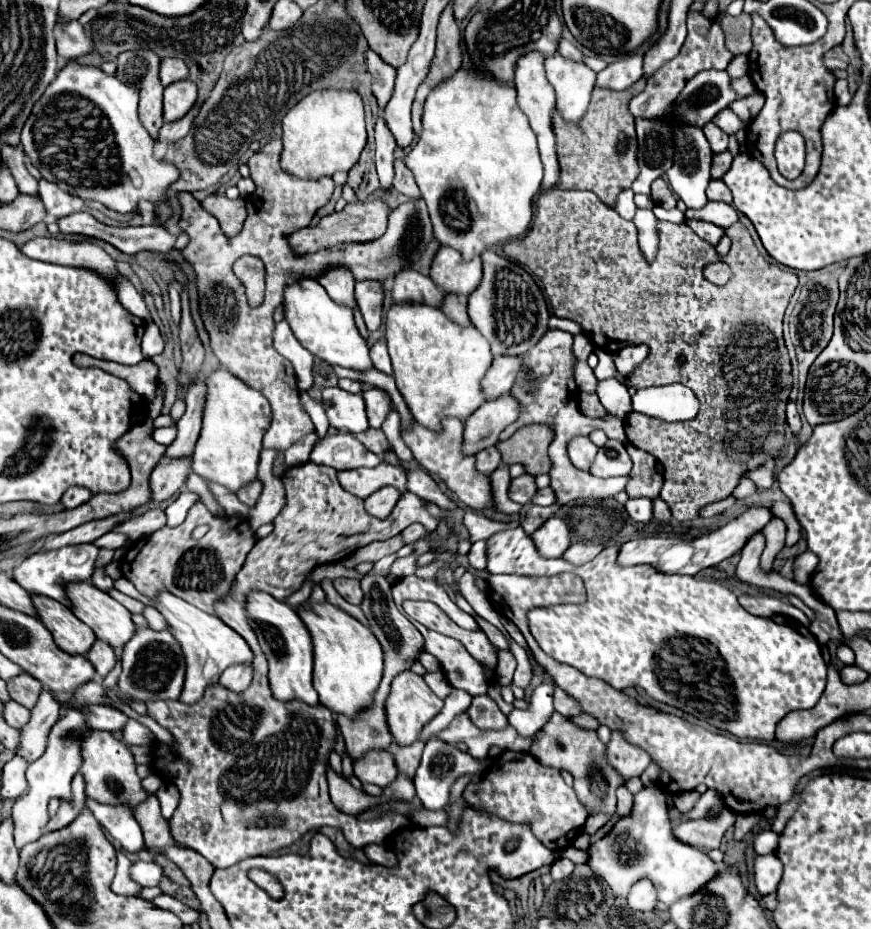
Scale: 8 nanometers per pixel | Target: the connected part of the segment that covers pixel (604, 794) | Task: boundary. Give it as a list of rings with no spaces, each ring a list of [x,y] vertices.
[[[554,712],[549,722],[534,735],[531,756],[535,756],[543,766],[553,766],[559,770],[567,770],[575,778],[575,792],[581,798],[591,814],[609,812],[615,814],[615,790],[625,782],[617,770],[613,770],[605,762],[605,744],[591,730],[577,728],[569,718]]]

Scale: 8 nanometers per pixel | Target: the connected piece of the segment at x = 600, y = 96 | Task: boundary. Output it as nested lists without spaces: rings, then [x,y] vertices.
[[[641,78],[621,92],[595,86],[589,110],[583,116],[583,124],[567,122],[557,110],[553,112],[551,122],[557,140],[557,162],[561,172],[555,186],[557,190],[589,190],[597,194],[599,200],[605,200],[607,206],[613,206],[617,194],[633,184],[639,174],[639,166],[635,120],[629,114],[629,100],[645,88],[645,82],[647,80]]]

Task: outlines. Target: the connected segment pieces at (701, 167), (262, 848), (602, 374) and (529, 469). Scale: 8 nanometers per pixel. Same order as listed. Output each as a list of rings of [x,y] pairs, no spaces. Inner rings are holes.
[[[673,122],[671,128],[675,130],[673,136],[673,144],[675,144],[675,152],[673,152],[673,166],[667,170],[667,182],[673,188],[673,192],[687,204],[687,208],[701,208],[707,204],[707,196],[705,196],[705,188],[711,180],[709,168],[711,168],[711,146],[703,134],[701,128],[697,126],[685,126],[679,122]]]
[[[261,650],[253,652],[253,682],[245,692],[231,692],[221,684],[213,684],[205,690],[203,698],[195,704],[181,700],[149,700],[147,714],[163,728],[173,734],[173,744],[155,742],[151,748],[151,768],[169,784],[179,790],[179,806],[169,820],[171,836],[175,842],[189,846],[203,854],[215,868],[233,866],[235,860],[247,856],[263,856],[281,850],[315,826],[337,826],[341,828],[347,842],[355,848],[367,844],[385,844],[395,830],[411,826],[407,816],[399,812],[387,812],[375,820],[361,820],[339,812],[329,798],[325,768],[329,764],[329,752],[335,746],[335,722],[333,714],[317,704],[307,706],[305,702],[281,702],[273,698],[267,678],[267,658]],[[259,816],[283,818],[283,826],[255,828],[247,826]]]
[[[595,350],[595,352],[597,352],[597,356],[599,356],[599,364],[597,364],[597,368],[595,368],[595,376],[597,376],[597,380],[613,378],[613,376],[617,374],[617,368],[615,368],[615,364],[613,364],[613,356],[605,354],[603,350],[601,350],[601,352]]]
[[[525,426],[517,436],[499,442],[497,450],[505,464],[523,464],[527,474],[539,476],[549,472],[547,446],[549,444],[539,444],[539,438],[531,438],[531,426]]]

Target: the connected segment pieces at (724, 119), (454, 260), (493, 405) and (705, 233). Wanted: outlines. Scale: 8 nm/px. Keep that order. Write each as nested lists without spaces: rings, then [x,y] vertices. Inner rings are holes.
[[[729,108],[721,110],[721,114],[717,114],[717,116],[713,118],[713,122],[715,122],[725,134],[737,134],[739,130],[745,130],[745,128],[747,128],[747,124],[745,124],[737,114],[733,114]]]
[[[439,246],[431,264],[431,280],[443,292],[471,294],[473,286],[481,282],[481,258],[475,256],[467,262],[459,250]]]
[[[505,394],[493,402],[481,404],[467,420],[463,434],[463,454],[473,456],[499,442],[499,434],[519,416],[513,396]]]
[[[687,220],[687,224],[693,228],[693,232],[697,236],[701,236],[705,242],[709,242],[711,246],[717,246],[717,242],[721,240],[721,236],[725,234],[723,228],[711,224],[711,222],[699,222],[699,220]]]

